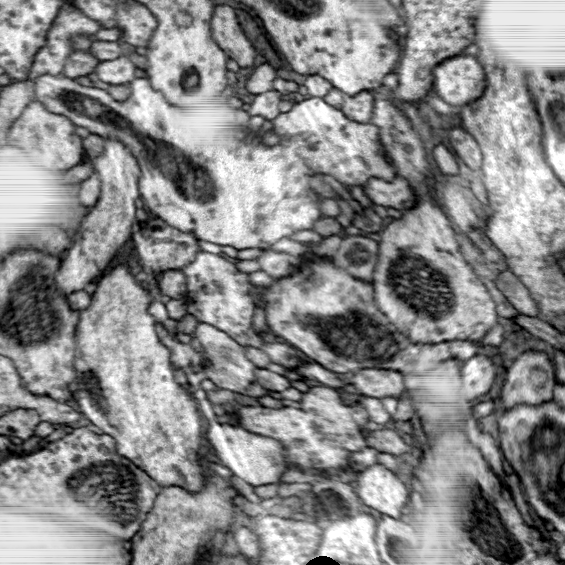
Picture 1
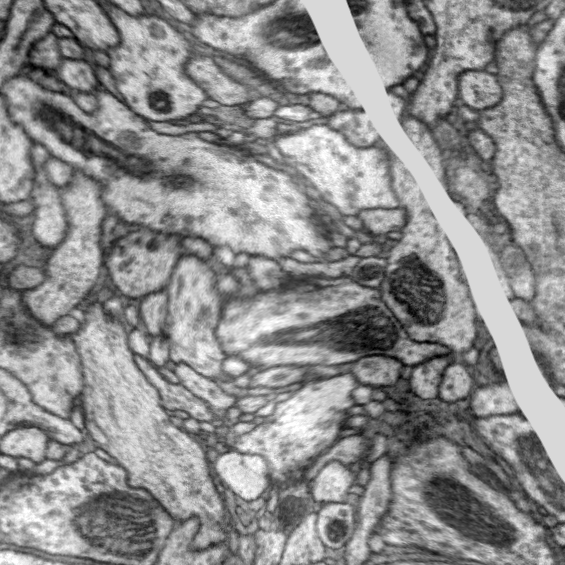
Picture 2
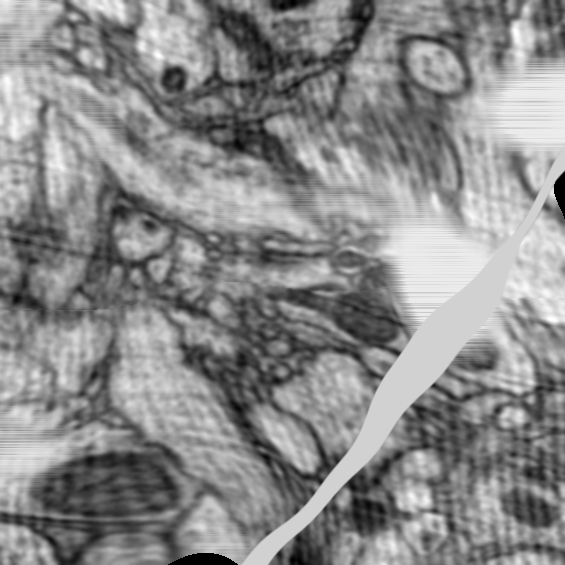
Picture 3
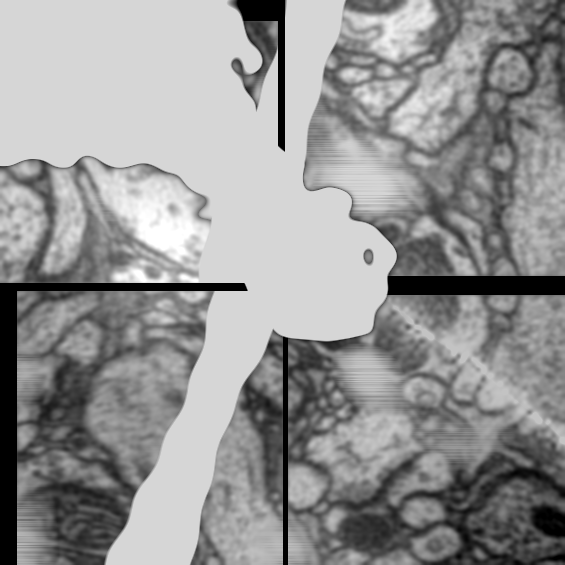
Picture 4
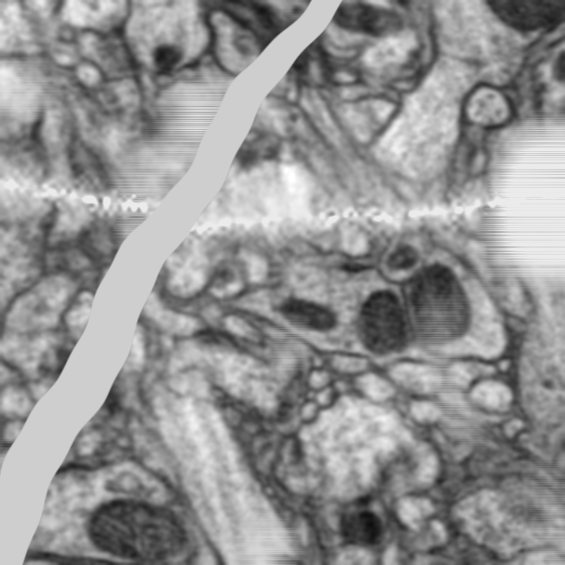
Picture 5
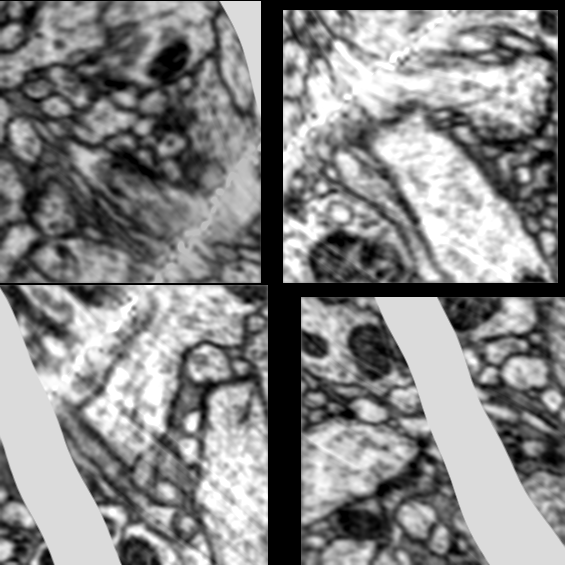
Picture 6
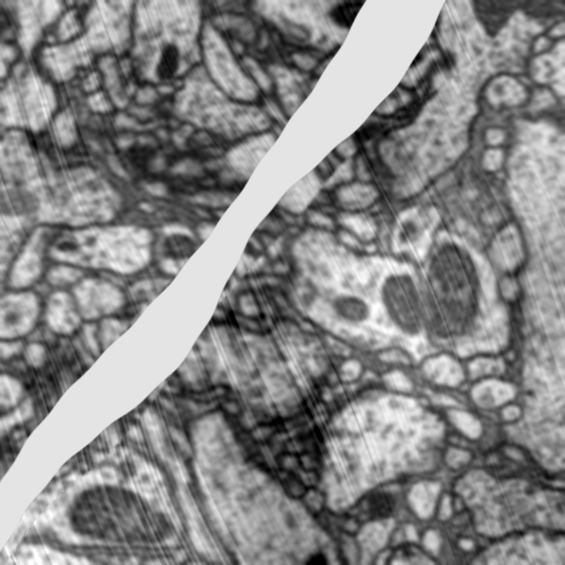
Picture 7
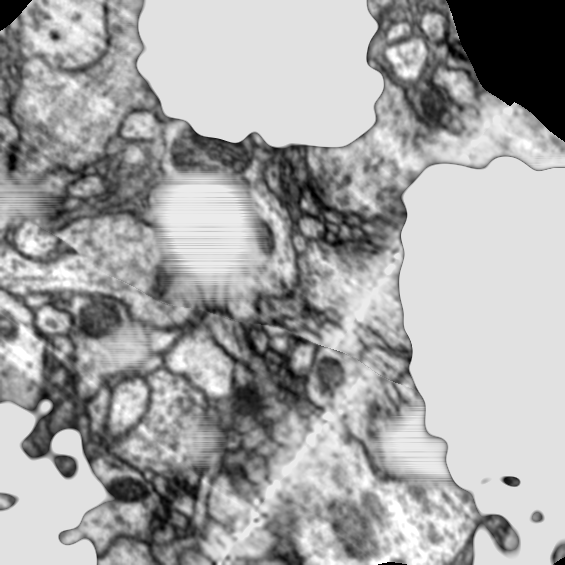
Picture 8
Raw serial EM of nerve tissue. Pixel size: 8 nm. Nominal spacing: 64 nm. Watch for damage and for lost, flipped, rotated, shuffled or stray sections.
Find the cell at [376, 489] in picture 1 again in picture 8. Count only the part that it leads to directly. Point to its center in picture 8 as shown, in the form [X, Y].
[408, 57]

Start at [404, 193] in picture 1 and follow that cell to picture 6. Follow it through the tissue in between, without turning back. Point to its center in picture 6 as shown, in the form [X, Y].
[17, 515]

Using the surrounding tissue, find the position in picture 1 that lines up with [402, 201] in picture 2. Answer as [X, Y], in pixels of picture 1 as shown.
[397, 177]

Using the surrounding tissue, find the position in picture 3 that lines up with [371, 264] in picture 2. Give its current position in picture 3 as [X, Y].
[350, 253]

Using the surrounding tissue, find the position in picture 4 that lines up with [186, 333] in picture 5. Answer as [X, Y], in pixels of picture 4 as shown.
[156, 327]

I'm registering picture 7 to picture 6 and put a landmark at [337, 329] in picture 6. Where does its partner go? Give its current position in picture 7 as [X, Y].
[370, 283]

